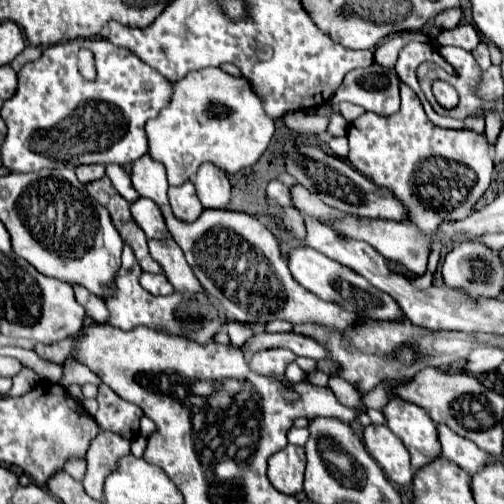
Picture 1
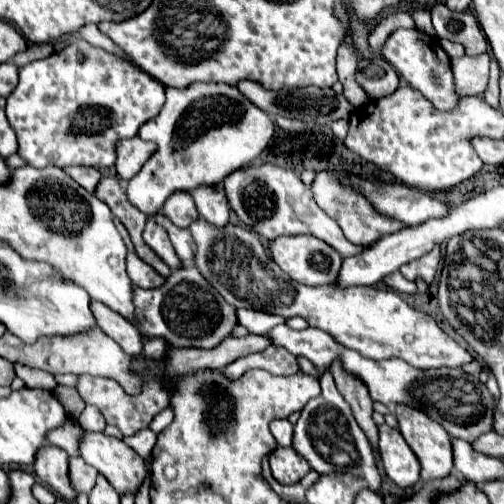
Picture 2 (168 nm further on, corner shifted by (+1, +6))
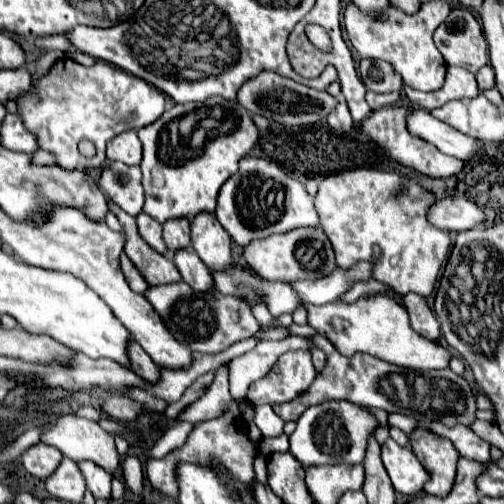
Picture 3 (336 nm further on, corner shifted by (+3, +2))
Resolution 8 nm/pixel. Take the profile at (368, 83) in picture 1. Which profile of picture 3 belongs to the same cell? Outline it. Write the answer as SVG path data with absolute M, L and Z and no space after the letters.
M363 58L361 66L359 66L359 74L361 74L365 88L379 92L379 94L395 92L395 90L401 90L401 86L403 86L401 76L393 70L391 64L383 62L383 60Z

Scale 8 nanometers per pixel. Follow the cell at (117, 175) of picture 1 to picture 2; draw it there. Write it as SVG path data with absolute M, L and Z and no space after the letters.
M201 82L189 86L189 90L173 90L171 86L165 86L165 94L167 102L159 116L141 126L141 138L153 140L157 144L157 152L145 162L141 172L127 182L129 202L133 202L147 216L161 212L165 200L173 192L193 192L199 186L219 184L233 170L259 158L273 136L273 122L269 116L263 110L257 110L257 106L253 106L235 86L225 86L221 82Z

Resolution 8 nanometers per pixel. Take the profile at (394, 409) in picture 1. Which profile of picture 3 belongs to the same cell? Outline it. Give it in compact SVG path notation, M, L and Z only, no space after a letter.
M419 424L409 434L409 444L423 468L429 472L429 482L425 484L425 492L433 496L447 496L457 468L459 452L447 438L435 436L427 426Z

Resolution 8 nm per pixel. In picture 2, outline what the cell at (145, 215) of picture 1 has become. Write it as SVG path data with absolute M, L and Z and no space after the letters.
M155 214L155 216L153 216L153 220L155 220L155 222L161 222L161 226L165 226L165 230L169 232L169 238L171 238L173 248L175 248L177 256L181 258L181 262L183 262L183 264L193 262L197 246L195 246L195 242L193 242L191 232L189 232L189 230L181 230L181 228L177 228L177 226L169 224L169 222L167 222L167 218L165 218L163 214Z

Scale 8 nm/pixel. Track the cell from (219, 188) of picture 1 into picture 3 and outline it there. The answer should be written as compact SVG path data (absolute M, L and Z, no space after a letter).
M215 212L197 214L191 220L191 246L209 270L221 270L233 262L231 238L219 226Z

